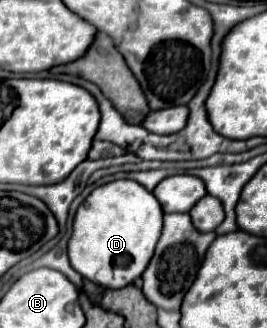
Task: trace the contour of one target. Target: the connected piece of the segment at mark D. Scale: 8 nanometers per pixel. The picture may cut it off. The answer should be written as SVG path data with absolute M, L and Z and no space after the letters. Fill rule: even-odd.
M114 180L90 192L80 204L68 240L72 268L94 284L122 288L132 284L148 266L162 232L160 202L134 180Z

